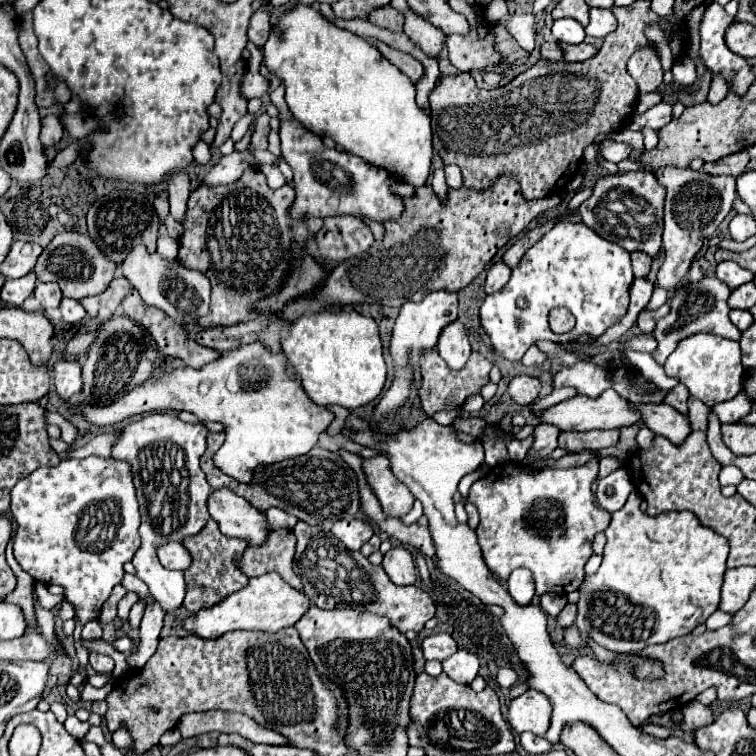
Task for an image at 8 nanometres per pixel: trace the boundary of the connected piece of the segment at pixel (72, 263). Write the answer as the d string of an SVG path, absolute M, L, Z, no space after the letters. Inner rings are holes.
M61 232L41 252L33 272L41 282L57 282L65 298L81 300L85 296L95 296L105 292L105 288L113 280L113 270L115 270L115 264L109 262L99 252L99 248L93 244L89 236L83 236L79 232Z

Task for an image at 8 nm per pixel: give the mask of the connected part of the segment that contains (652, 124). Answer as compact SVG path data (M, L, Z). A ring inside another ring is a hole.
M659 102L659 104L655 104L653 108L649 108L645 114L637 114L635 118L633 118L633 122L637 124L637 126L649 126L649 128L653 128L653 130L659 130L659 128L663 128L665 124L669 124L671 122L671 104L669 102Z

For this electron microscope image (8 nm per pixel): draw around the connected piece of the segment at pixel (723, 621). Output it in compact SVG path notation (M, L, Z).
M721 610L715 611L706 621L705 625L708 630L716 630L731 622L732 615Z

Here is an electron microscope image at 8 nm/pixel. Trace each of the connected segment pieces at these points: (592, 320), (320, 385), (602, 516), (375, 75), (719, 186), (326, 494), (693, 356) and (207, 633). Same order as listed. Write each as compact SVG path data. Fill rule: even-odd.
M563 220L525 252L507 286L485 298L479 308L479 320L491 340L495 356L519 362L527 348L539 340L565 344L579 334L589 334L593 338L601 336L627 314L633 280L631 256L625 248L597 236L583 222ZM517 298L525 298L527 308L519 308ZM559 306L567 308L577 320L567 334L555 334L547 322L549 310ZM517 320L521 320L521 328L517 326Z
M315 312L291 322L289 332L281 338L281 350L295 366L307 396L319 404L339 404L347 410L359 408L375 400L387 378L383 360L379 324L371 316L351 312Z
M591 460L585 466L567 468L567 470L535 470L525 472L517 468L517 464L505 462L501 466L491 468L491 472L477 480L471 486L469 500L477 506L481 522L477 528L479 546L483 550L485 564L489 566L491 574L505 582L513 568L527 568L533 572L535 580L535 594L541 596L545 592L557 592L557 594L569 594L577 590L585 578L583 566L587 564L589 556L593 554L591 542L597 532L603 532L611 520L609 512L597 510L593 504L591 494L591 482L597 476L599 460Z
M295 4L285 10L275 24L271 24L269 38L265 42L265 58L271 78L277 78L285 86L285 102L293 116L311 132L319 136L331 136L343 150L365 158L373 166L381 166L399 174L397 178L423 186L431 168L431 120L415 104L415 88L403 72L399 72L375 46L349 30L331 24L319 10L309 4Z
M659 168L655 170L659 184L667 188L665 198L665 230L663 230L663 250L665 262L657 272L657 288L673 292L689 270L691 260L701 250L703 242L719 228L719 224L731 212L731 204L737 196L733 176L711 176L705 172L693 172L689 168Z
M209 434L207 436L207 450L201 456L201 468L207 474L207 482L211 488L229 488L231 492L243 496L247 502L251 502L259 510L267 510L271 506L281 508L285 512L291 512L301 522L307 522L311 526L323 524L323 522L335 522L347 516L355 516L359 512L359 490L357 490L357 476L355 472L343 462L343 458L335 452L313 448L307 456L287 458L283 462L275 464L261 464L253 472L251 484L241 484L235 478L221 472L221 468L215 468L213 456L215 450L223 444L223 434Z
M715 334L687 336L677 344L677 350L667 358L665 374L683 382L689 388L689 394L693 398L703 400L707 406L715 406L717 402L731 400L741 392L741 382L743 382L739 342Z
M275 572L249 578L249 584L235 594L229 594L223 602L215 604L209 610L201 610L193 618L183 620L183 628L201 638L219 638L231 630L261 630L261 632L277 632L293 626L307 610L311 608L311 600L283 582Z

